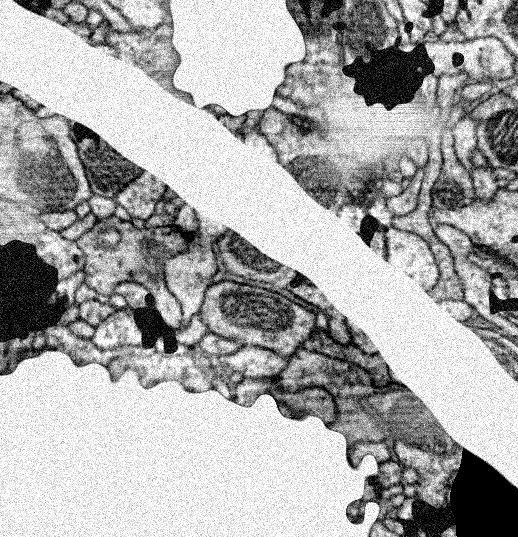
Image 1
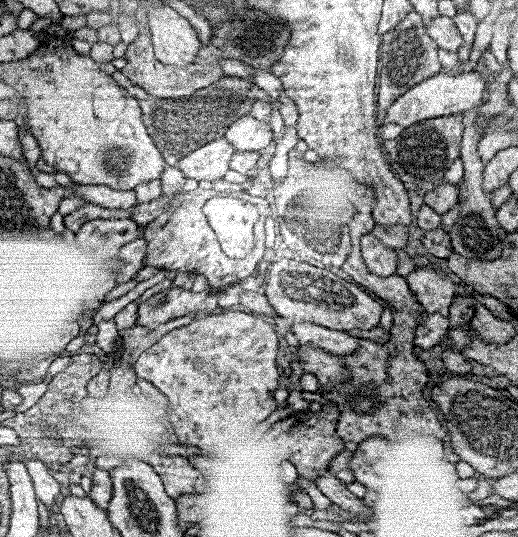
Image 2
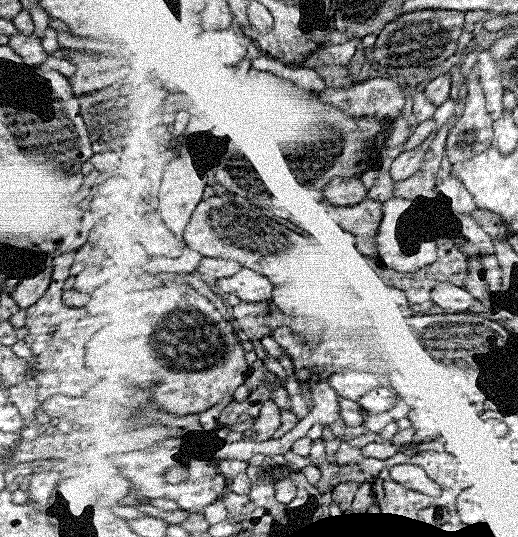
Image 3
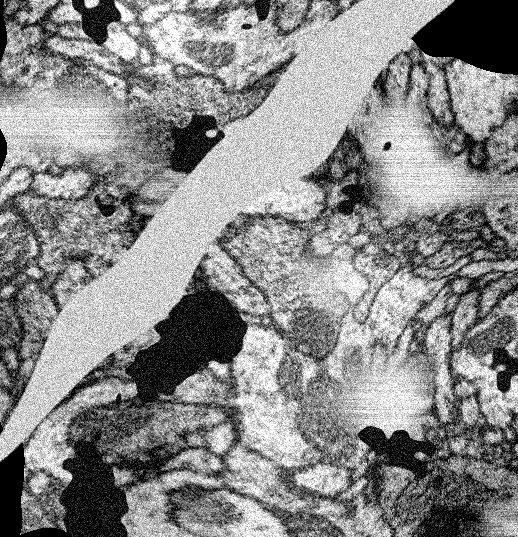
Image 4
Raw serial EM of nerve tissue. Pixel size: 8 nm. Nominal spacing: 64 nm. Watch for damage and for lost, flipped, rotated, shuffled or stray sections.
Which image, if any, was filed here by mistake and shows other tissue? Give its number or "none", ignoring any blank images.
4

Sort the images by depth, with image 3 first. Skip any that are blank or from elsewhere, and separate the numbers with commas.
3, 1, 2

